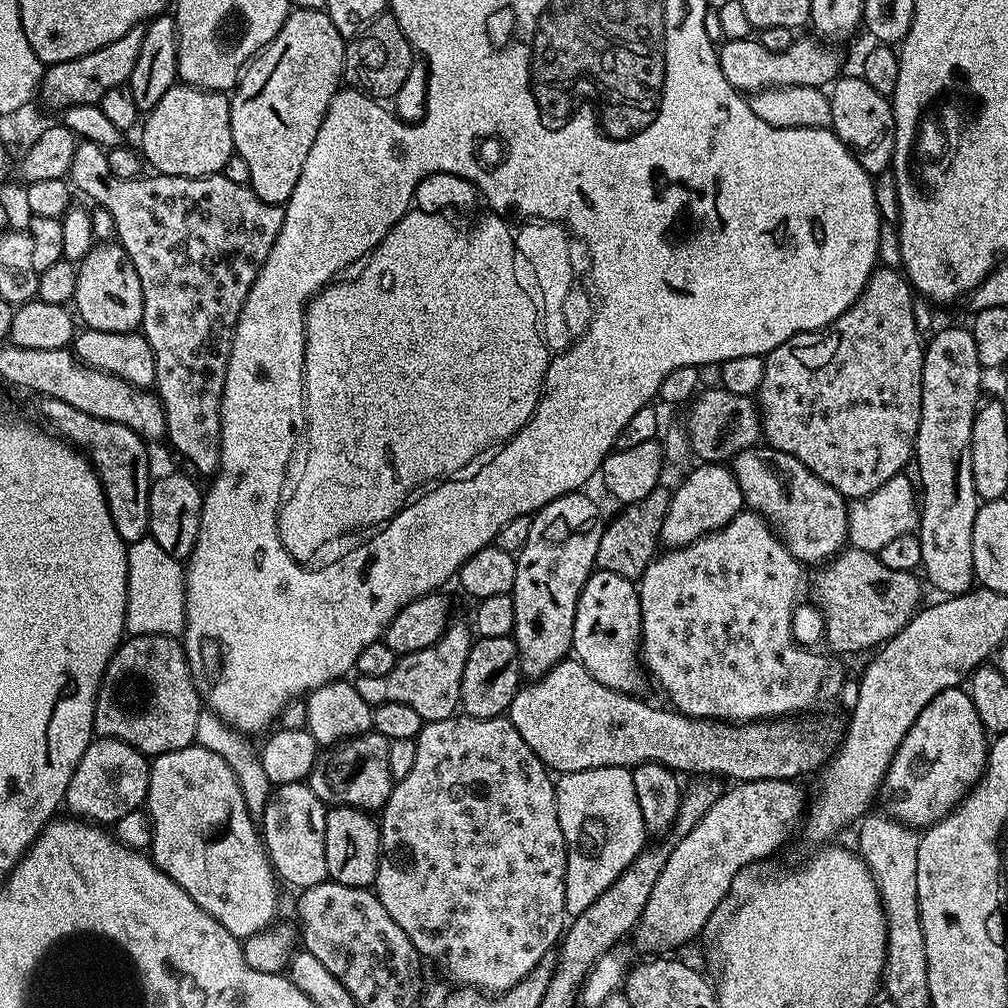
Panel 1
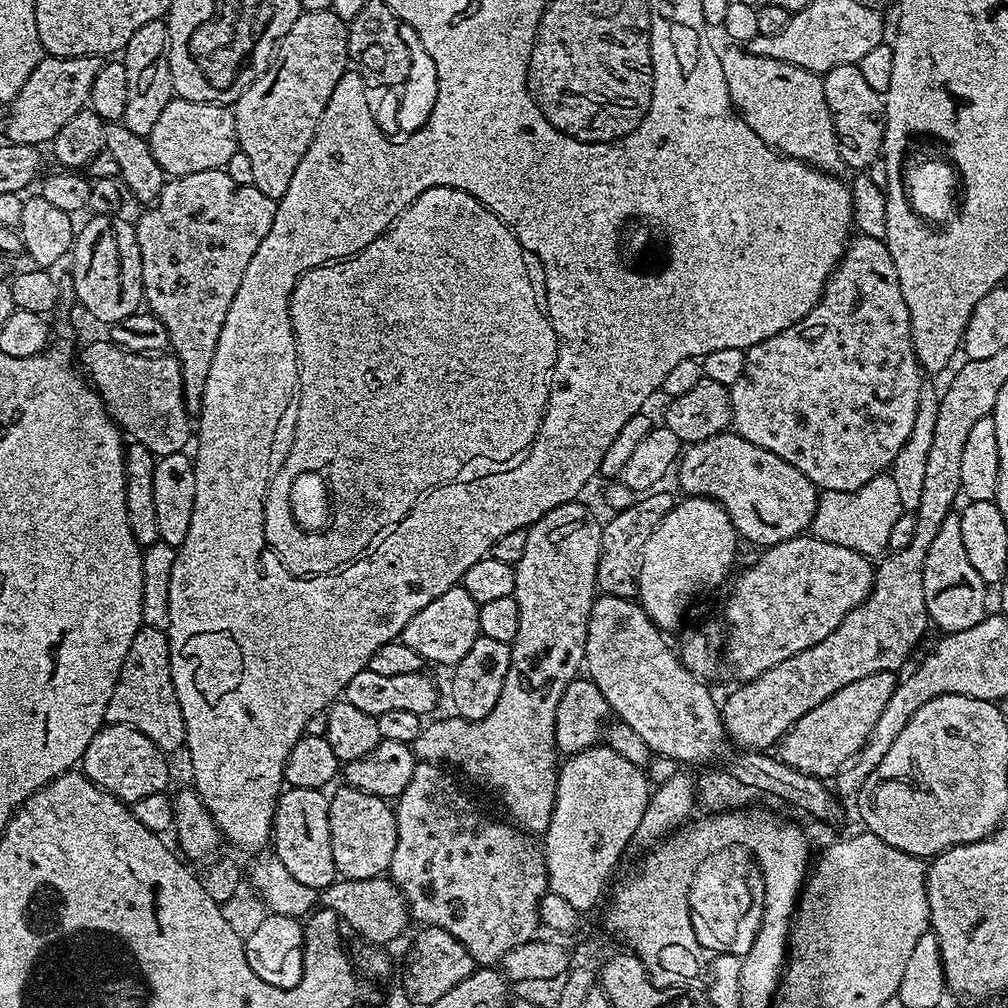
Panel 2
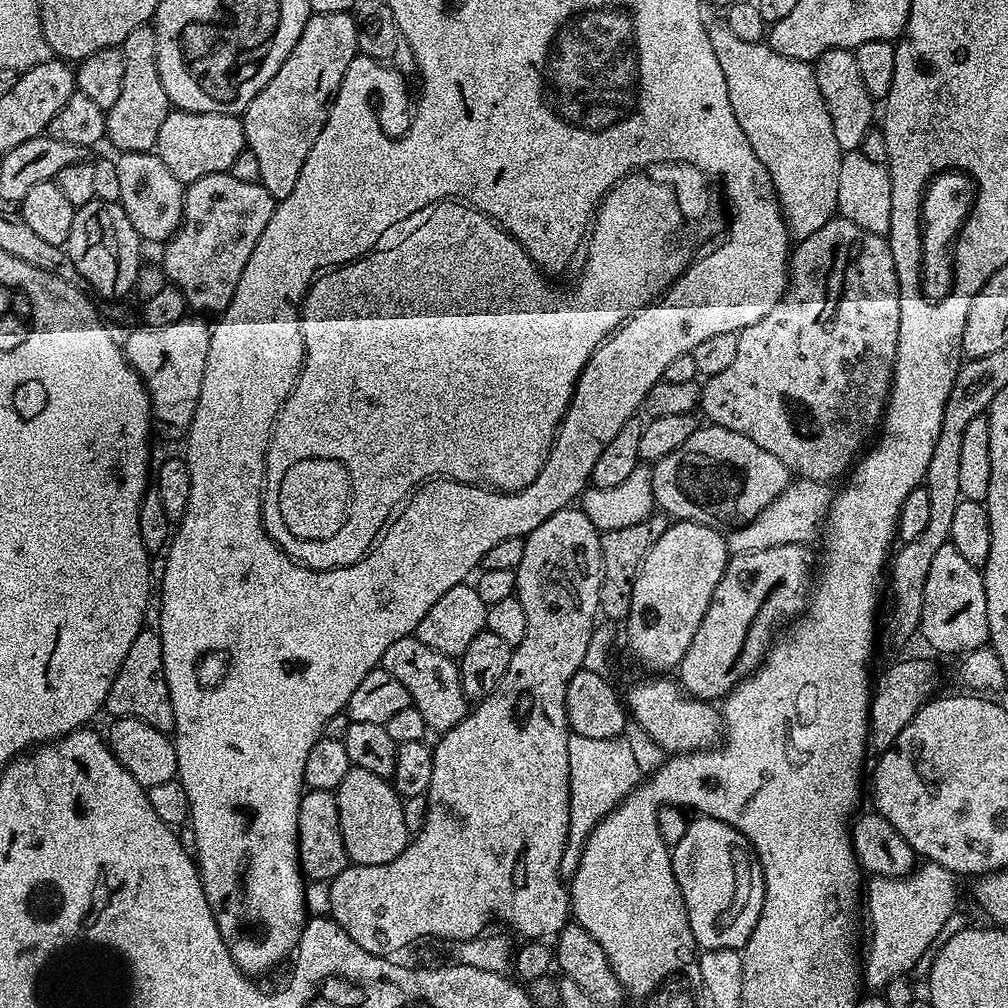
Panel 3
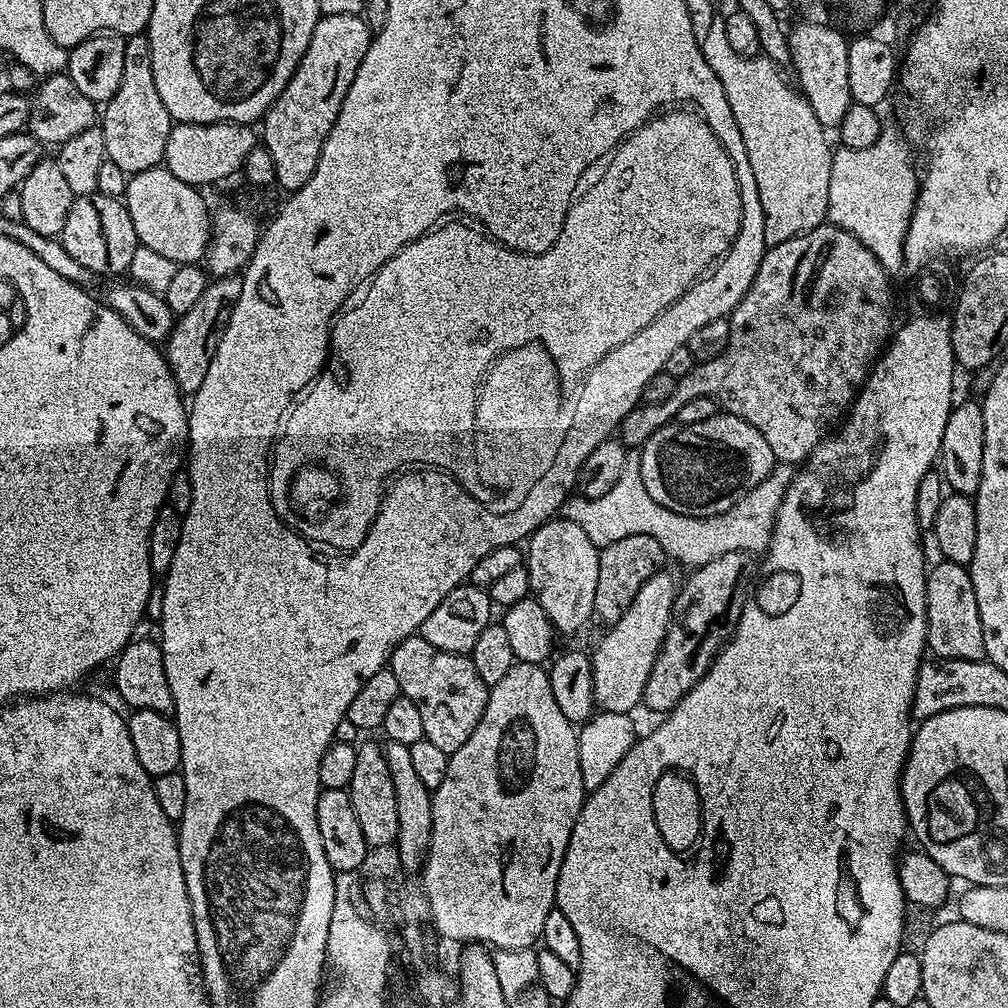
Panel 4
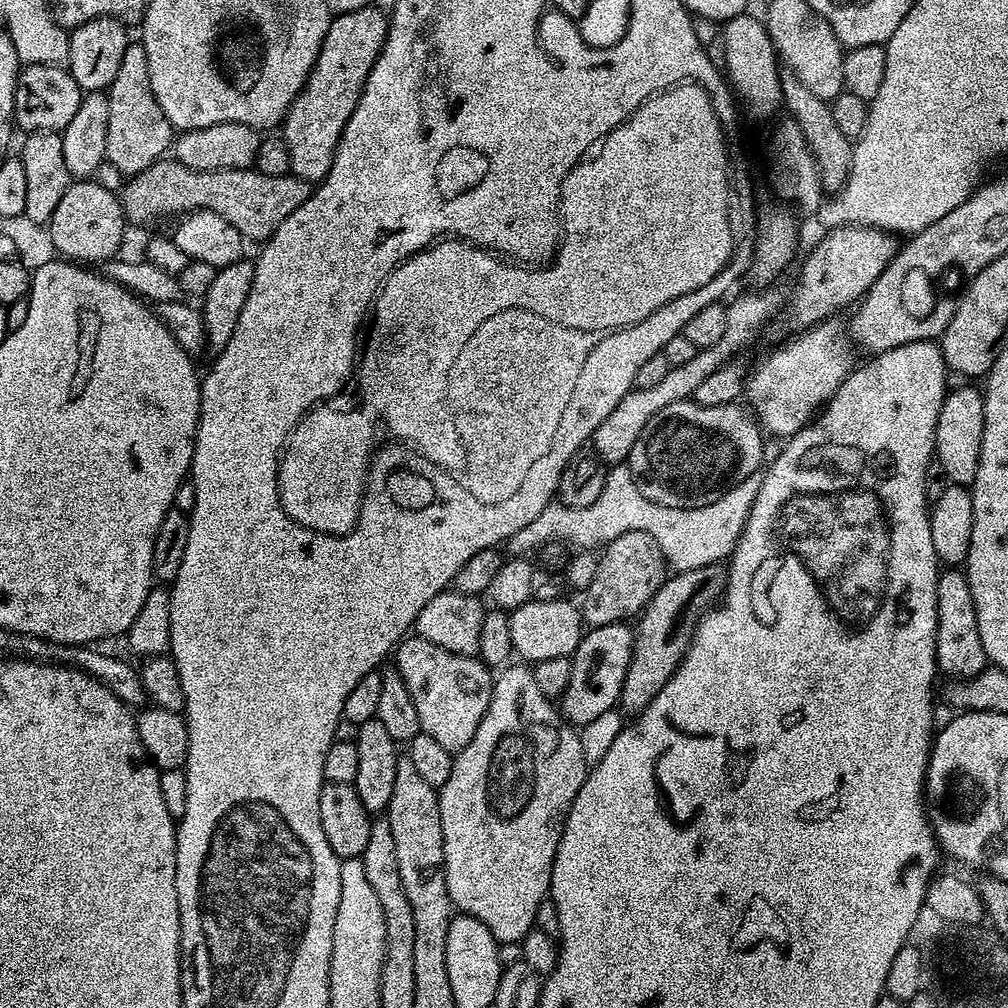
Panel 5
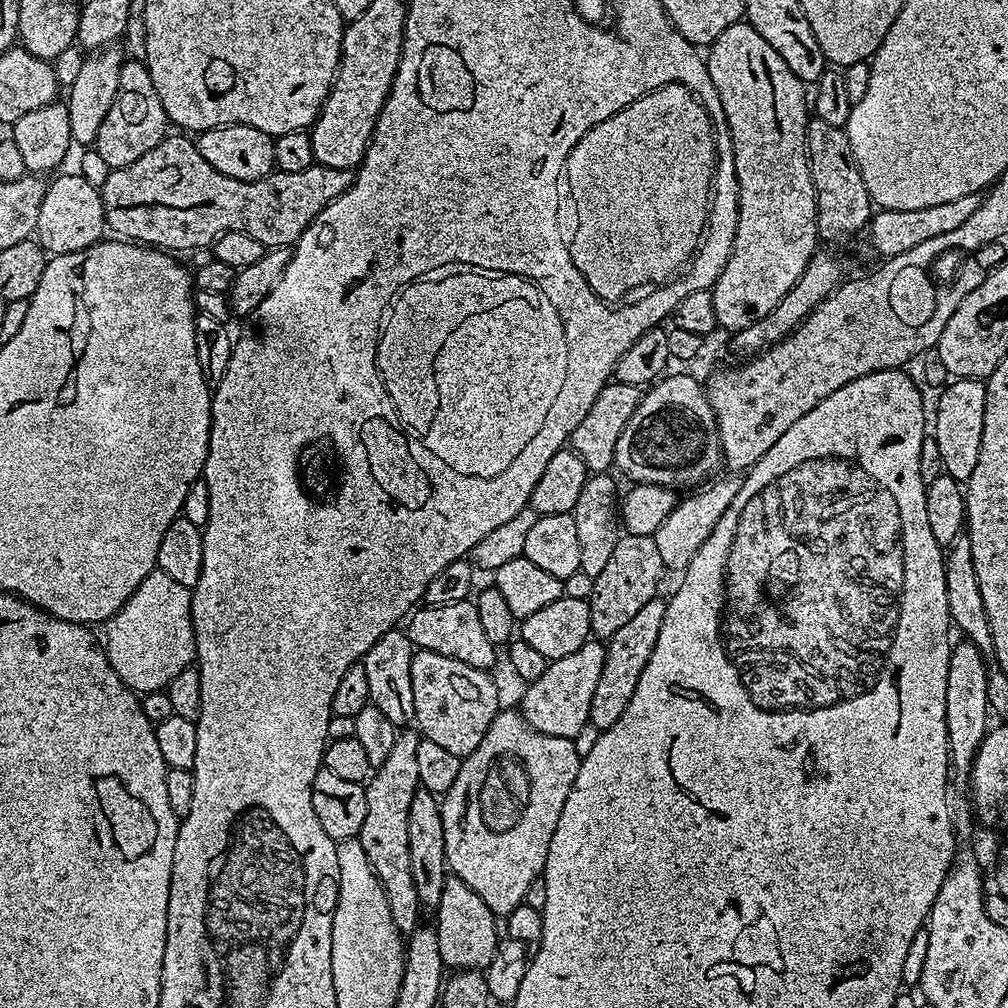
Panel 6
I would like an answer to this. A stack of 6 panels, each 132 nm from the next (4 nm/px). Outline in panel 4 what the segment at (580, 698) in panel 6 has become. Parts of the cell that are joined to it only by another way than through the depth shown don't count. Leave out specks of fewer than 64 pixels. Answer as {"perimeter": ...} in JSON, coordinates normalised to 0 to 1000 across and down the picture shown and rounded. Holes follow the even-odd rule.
{"perimeter":[[[662,565],[650,567],[641,581],[633,585],[629,597],[625,597],[625,605],[621,605],[621,609],[600,626],[603,628],[596,633],[595,640],[586,644],[589,692],[594,705],[626,707],[627,701],[638,695],[641,673],[645,673],[645,665],[649,665],[663,621],[669,614],[667,602],[672,586],[673,575]]]}

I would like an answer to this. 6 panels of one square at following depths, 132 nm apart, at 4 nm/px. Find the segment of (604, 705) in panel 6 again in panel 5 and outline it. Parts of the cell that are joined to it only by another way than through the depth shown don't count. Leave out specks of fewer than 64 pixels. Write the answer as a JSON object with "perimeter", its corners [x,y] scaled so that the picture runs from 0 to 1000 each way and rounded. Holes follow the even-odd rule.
{"perimeter":[[[717,559],[671,567],[660,574],[659,580],[651,586],[629,619],[627,652],[621,665],[621,677],[617,677],[614,696],[620,707],[633,708],[641,704],[653,685],[665,677],[687,639],[695,611],[717,592],[721,577],[722,569]]]}

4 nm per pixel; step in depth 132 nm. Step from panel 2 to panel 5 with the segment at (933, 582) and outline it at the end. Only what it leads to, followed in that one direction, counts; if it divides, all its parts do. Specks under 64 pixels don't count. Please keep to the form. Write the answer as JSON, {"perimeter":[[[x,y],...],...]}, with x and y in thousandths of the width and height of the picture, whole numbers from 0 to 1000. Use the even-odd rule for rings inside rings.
{"perimeter":[[[952,565],[934,566],[931,573],[931,625],[929,626],[929,662],[940,673],[963,675],[982,656],[974,641],[974,629],[970,629],[970,609],[966,605],[966,593],[962,589],[962,577]]]}

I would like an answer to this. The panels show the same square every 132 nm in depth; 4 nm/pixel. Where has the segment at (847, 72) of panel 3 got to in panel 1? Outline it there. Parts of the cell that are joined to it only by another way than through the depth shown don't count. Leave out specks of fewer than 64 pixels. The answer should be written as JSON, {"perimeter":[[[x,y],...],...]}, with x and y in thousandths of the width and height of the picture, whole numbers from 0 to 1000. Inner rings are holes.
{"perimeter":[[[837,73],[824,84],[821,100],[825,130],[844,149],[847,157],[851,157],[858,171],[868,173],[882,170],[889,140],[889,118],[885,112],[884,98],[871,93],[871,89],[867,89],[867,85],[863,85],[863,81],[859,81],[856,74]]]}

